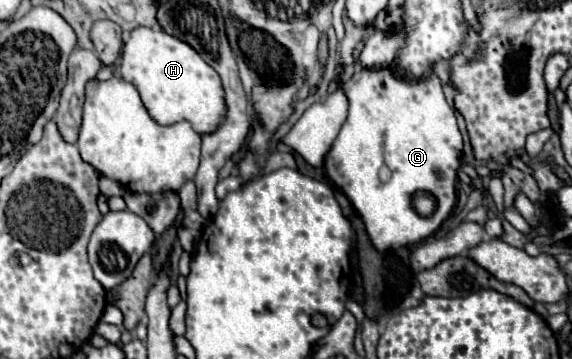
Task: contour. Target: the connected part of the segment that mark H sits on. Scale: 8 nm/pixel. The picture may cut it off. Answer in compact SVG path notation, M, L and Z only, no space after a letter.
M150 28L132 30L122 48L122 78L132 82L140 92L140 98L158 124L174 124L188 120L198 134L214 132L224 120L224 88L220 76L208 66L200 54L186 42Z

